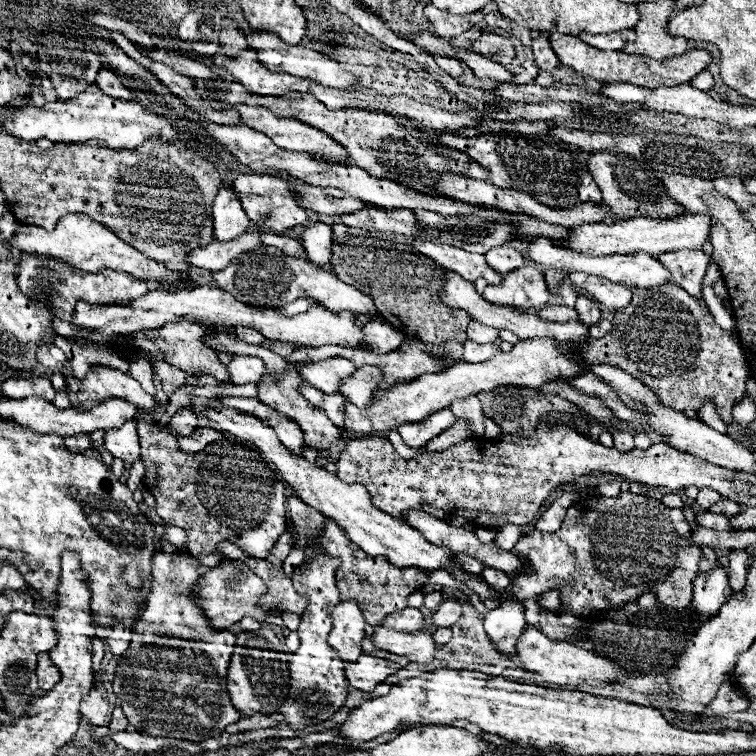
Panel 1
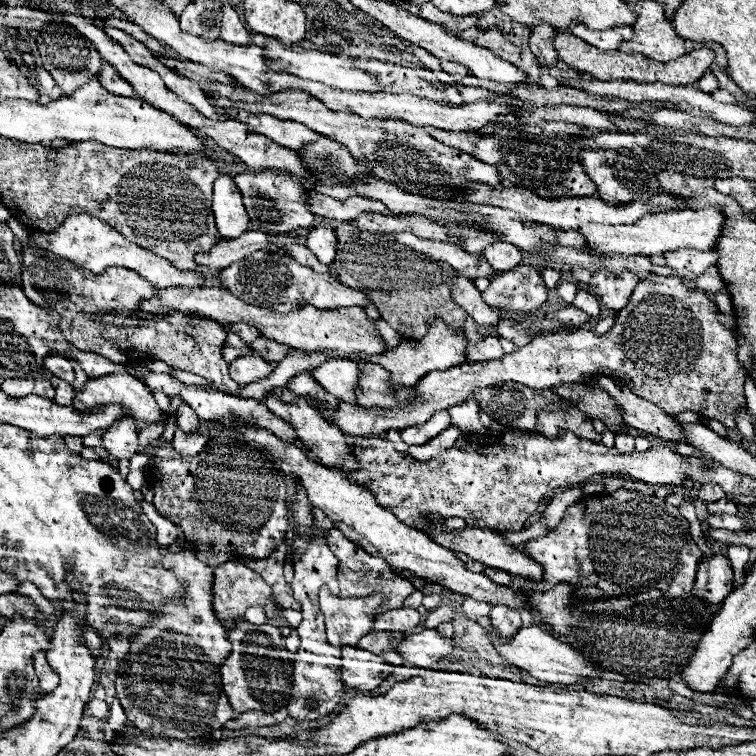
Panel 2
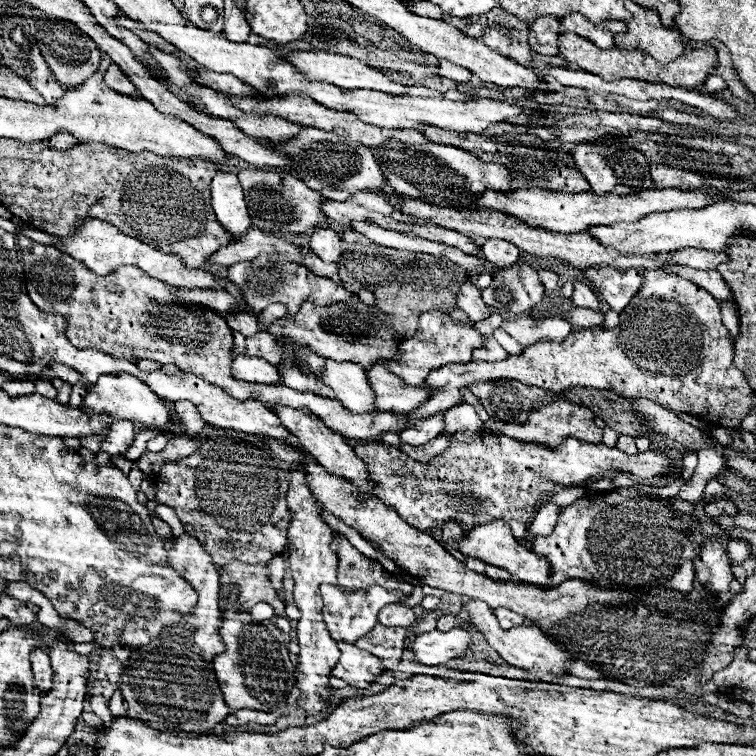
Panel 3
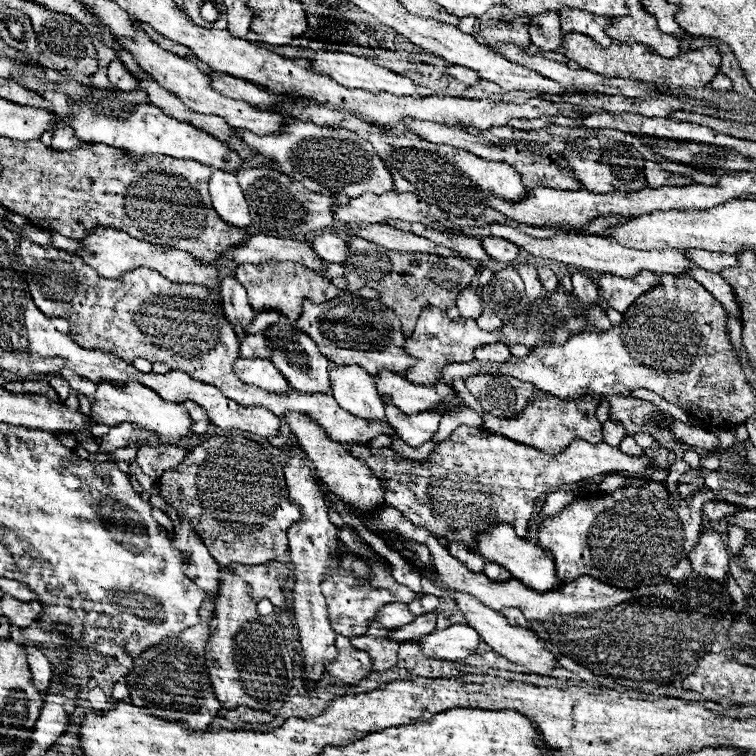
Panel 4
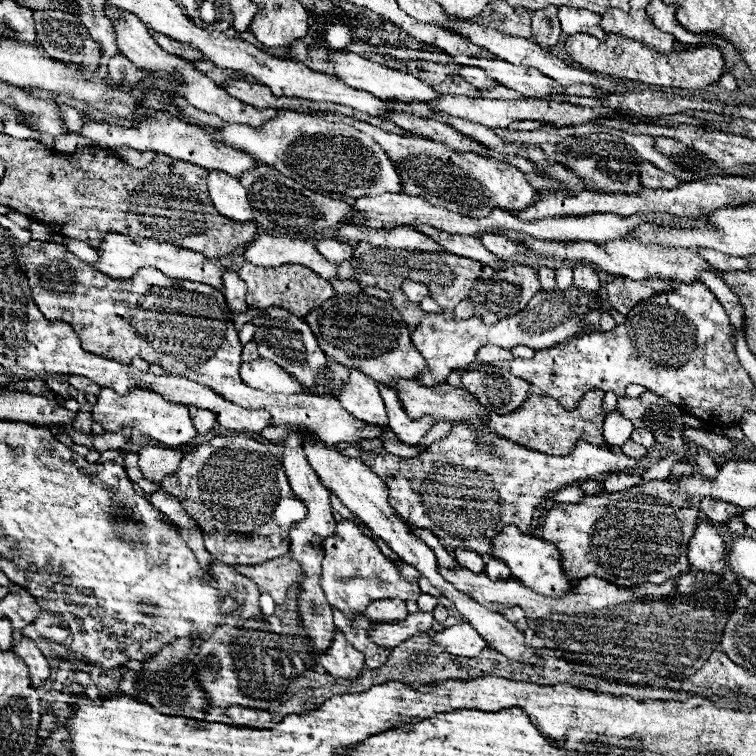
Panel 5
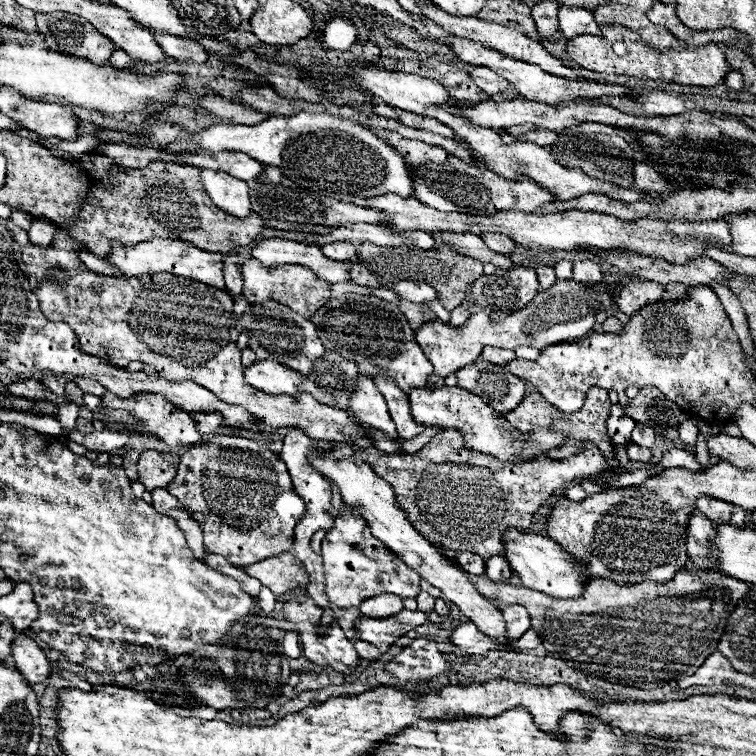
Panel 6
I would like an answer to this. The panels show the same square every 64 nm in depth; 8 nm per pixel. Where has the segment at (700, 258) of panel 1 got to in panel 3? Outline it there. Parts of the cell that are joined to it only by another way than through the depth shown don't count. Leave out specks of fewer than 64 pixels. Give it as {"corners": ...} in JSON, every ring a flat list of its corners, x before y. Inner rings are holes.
{"corners":[[678,250,668,254,670,264,688,266,694,270,716,270,718,264,726,260,726,254,706,254,706,250]]}

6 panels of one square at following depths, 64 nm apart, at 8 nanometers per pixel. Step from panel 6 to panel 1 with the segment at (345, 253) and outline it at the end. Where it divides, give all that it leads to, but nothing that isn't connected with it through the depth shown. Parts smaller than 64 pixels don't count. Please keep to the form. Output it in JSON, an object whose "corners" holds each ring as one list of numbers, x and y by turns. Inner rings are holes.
{"corners":[[314,222,302,232,302,246,306,256,316,266,326,266,332,256,332,230,324,222]]}

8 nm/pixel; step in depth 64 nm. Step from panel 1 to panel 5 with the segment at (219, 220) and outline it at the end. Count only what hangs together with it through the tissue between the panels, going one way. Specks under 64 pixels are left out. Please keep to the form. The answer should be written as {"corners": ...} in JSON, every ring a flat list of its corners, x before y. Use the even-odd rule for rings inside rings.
{"corners":[[212,170,208,174,208,192,214,202,214,208,222,216,226,216,234,222,252,220,252,210,250,210,250,204,246,198,246,190,238,182,238,178]]}

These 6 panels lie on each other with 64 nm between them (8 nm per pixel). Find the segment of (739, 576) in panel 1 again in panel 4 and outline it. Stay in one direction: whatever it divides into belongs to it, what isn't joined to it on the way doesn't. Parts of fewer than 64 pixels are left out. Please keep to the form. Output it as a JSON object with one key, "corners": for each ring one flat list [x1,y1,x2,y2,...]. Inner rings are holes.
{"corners":[[730,526,728,528,728,548,730,548,730,552,734,556,738,556,744,544,746,544,746,532,742,528,738,528,738,526,736,528]]}

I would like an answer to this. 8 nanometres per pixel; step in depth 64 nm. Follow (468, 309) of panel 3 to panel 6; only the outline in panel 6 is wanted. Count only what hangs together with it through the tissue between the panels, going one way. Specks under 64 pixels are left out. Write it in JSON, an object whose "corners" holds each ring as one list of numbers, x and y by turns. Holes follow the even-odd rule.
{"corners":[[458,306,458,308,454,308,452,314,450,314,450,324,452,324,452,326,462,326,462,324,468,320,468,316,470,316,468,308,466,308,466,306]]}

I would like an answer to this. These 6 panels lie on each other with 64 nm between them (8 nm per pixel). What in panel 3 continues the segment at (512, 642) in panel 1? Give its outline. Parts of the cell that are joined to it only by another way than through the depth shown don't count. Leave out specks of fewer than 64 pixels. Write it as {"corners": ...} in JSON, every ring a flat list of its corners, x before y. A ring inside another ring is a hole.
{"corners":[[502,606,496,608,494,614,496,614,496,618,498,618,498,622,500,622,500,626,502,626,504,630,510,630,510,628,514,628,514,626,524,624,524,618,522,618,520,614,516,614,516,612,512,612,512,610,506,610,506,608,502,608]]}

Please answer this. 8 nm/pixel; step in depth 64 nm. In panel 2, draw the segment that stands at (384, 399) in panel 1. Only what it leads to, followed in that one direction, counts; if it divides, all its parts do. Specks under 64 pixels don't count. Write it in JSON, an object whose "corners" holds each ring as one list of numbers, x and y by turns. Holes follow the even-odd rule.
{"corners":[[654,276,654,278,650,278,650,282,640,282,634,288,628,306,624,310,616,312,614,326,604,336,596,336,584,328,570,332,570,334,538,336,532,342,528,342,526,346,518,346,512,354,504,354,498,360,464,362,464,364,452,366,450,370,426,374,424,378,420,378,420,382,416,386,412,386,414,398,410,402,406,402,404,406,396,406,396,408,374,406,374,408,366,410,366,408,354,406,354,404,340,402,332,424,336,424,348,436,374,436,374,434,388,432,392,428,400,430,406,426,422,424,422,422,430,420,430,416,436,410,446,410,450,406,464,402,468,396,472,396,472,392,476,388,490,388,490,386,496,386,502,382,518,382,528,388,546,390,546,388,552,388,552,386,558,386,564,382,580,382,580,384,588,382,592,376,600,374,598,372,600,368,610,368,610,370,628,374,632,380,628,388,634,394,658,404,664,412,674,414,674,416,684,410,694,410,698,414,702,414,702,410,706,410,706,416,722,422,726,428,736,428,734,412,738,408,746,406,746,396,744,396,746,372,738,362,738,344,736,344,734,332,726,330,718,322,714,304,708,300,708,296,704,292,686,290,686,286,682,286,682,280,678,276]]}

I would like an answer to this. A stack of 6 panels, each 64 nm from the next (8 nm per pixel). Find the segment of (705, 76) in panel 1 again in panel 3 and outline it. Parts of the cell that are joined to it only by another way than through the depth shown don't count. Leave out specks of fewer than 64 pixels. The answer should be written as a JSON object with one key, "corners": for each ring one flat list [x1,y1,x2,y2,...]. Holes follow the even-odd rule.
{"corners":[[712,74,712,76,708,76,708,80,700,86,704,92,718,92,718,90,724,90,726,88,726,82,720,78,720,76,716,76,716,74]]}

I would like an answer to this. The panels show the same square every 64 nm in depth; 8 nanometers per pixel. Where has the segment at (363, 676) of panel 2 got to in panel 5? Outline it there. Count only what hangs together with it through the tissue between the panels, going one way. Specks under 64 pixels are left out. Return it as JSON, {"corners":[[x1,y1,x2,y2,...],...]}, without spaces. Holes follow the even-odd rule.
{"corners":[[338,630,328,654,320,654,314,658,324,670,334,678,354,680,364,672,364,654,358,652]]}

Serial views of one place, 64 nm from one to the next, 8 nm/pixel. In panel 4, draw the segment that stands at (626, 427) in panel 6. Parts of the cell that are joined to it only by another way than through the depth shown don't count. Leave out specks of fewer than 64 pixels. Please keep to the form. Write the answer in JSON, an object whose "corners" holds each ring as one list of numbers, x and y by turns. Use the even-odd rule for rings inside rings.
{"corners":[[604,422,604,442,618,446,618,442,622,442,622,438,626,436,626,430,622,430,620,426,616,426,614,422]]}

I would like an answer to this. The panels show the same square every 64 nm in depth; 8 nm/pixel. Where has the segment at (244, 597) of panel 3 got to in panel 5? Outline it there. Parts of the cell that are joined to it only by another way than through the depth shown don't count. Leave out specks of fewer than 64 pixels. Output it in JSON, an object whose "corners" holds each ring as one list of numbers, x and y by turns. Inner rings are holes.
{"corners":[[288,556,266,560,256,566,236,564,234,570,256,582,258,590,268,592,276,604,284,604,286,590,302,580,302,570,298,570,298,564]]}

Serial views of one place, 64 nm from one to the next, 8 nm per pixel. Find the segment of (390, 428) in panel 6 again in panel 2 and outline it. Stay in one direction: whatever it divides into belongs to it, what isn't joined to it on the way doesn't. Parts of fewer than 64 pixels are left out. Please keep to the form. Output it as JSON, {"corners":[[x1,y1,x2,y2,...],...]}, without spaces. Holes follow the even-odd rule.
{"corners":[[330,360,320,364,312,370,312,378,330,394,336,398,356,404,354,388,358,382,360,370,357,364,350,360]]}

